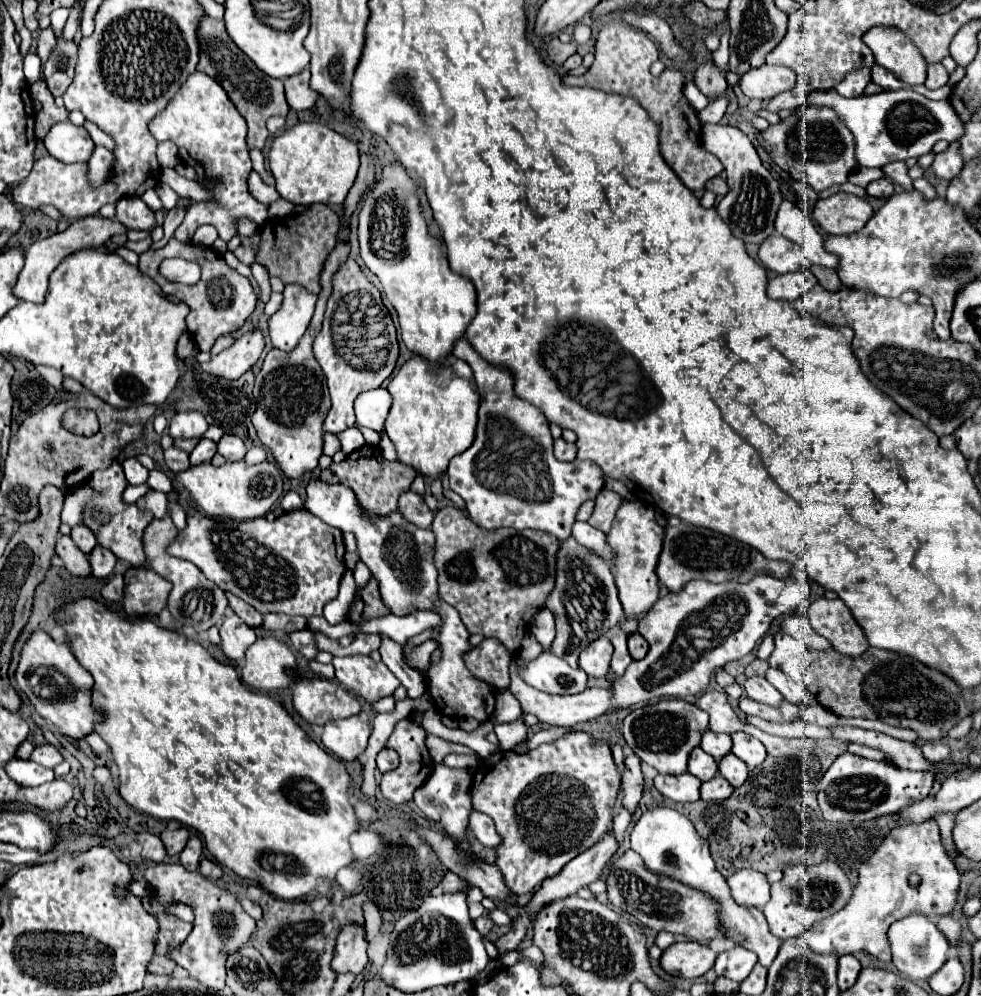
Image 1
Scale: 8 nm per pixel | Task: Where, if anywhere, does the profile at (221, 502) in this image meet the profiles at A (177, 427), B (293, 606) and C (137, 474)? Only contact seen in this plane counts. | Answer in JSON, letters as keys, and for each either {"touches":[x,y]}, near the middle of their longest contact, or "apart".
{"A":"apart","B":{"touches":[228,518]},"C":"apart"}

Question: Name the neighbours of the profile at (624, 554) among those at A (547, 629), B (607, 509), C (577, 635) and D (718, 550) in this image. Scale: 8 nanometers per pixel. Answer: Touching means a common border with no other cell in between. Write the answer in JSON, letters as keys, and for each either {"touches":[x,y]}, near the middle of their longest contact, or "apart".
{"A":"apart","B":{"touches":[615,516]},"C":{"touches":[618,593]},"D":{"touches":[658,557]}}

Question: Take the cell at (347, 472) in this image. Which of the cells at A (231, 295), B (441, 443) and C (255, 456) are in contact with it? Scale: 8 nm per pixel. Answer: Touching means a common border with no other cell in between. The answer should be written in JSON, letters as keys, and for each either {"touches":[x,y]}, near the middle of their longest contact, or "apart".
{"A":"apart","B":{"touches":[409,465]},"C":"apart"}

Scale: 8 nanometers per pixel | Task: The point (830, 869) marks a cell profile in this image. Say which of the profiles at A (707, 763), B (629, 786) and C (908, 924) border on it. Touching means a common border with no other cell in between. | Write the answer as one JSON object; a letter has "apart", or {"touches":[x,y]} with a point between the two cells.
{"A":"apart","B":"apart","C":"apart"}

